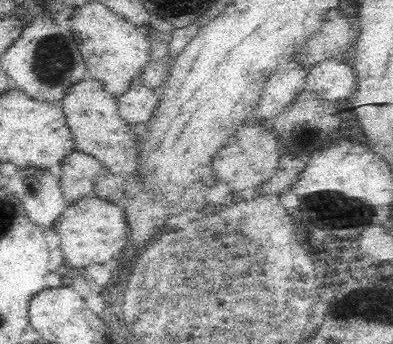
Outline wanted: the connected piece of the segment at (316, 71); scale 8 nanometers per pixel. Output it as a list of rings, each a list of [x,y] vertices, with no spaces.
[[[320,59],[310,66],[306,88],[321,99],[337,101],[350,99],[357,85],[357,78],[351,62],[342,63],[336,60]]]

